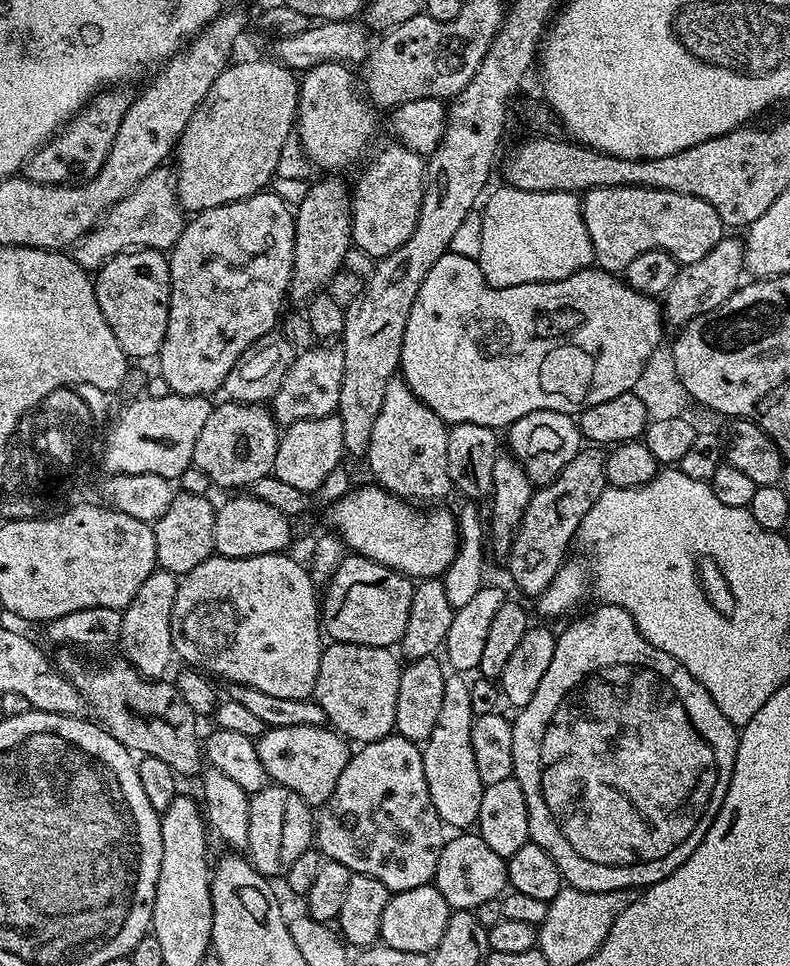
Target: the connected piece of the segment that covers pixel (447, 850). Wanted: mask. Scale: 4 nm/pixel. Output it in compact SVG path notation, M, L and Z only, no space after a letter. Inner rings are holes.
M460 832L449 837L439 855L434 886L455 911L471 911L482 902L499 899L507 889L507 863L483 842L479 833Z

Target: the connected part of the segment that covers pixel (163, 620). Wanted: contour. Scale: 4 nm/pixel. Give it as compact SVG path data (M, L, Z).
M157 570L152 572L138 586L138 594L123 609L122 630L118 641L119 651L145 678L160 678L165 674L168 663L174 660L170 618L174 610L174 598L178 594L180 580L173 572Z

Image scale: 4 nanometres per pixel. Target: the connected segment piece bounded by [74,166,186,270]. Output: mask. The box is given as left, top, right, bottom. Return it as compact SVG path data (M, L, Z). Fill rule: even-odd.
M161 166L146 174L144 181L133 192L126 194L126 198L104 213L100 223L74 245L74 259L78 266L98 270L120 252L138 248L170 250L178 242L186 223L186 213L177 196L177 177L166 169Z

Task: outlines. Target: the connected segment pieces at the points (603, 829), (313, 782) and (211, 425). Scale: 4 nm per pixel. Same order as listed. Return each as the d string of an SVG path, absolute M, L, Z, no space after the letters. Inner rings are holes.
M601 603L596 607L600 608L586 613L585 616L578 617L564 633L561 631L557 635L556 645L554 646L554 659L551 660L549 668L546 669L546 675L542 677L542 683L538 685L534 698L530 698L530 702L526 702L526 706L517 711L516 718L512 721L512 733L514 734L514 770L512 775L522 786L522 794L526 794L528 821L530 822L528 834L531 843L542 846L542 850L546 850L546 854L550 854L556 859L556 865L565 885L578 890L586 890L587 892L622 892L633 890L632 888L643 890L649 884L662 882L662 878L666 878L671 872L676 872L678 866L682 866L686 862L686 858L690 858L694 854L694 850L700 847L700 843L708 839L710 826L716 822L718 810L724 807L724 799L732 787L732 771L734 770L734 762L738 758L738 728L737 725L728 721L726 714L722 714L722 710L718 710L718 706L714 706L714 698L710 698L710 694L706 694L706 690L697 682L694 674L690 674L690 670L686 670L686 666L682 666L682 662L678 662L678 658L666 654L666 650L658 650L641 634L634 622L634 618L630 618L630 614L626 610L622 610L622 606Z
M282 726L269 728L256 740L258 758L262 758L262 766L266 770L272 784L280 784L286 790L294 790L309 806L319 806L327 802L330 794L334 794L334 786L338 786L338 778L342 778L342 770L346 770L350 755L349 741L331 727L325 726Z
M217 403L210 418L206 418L206 426L202 426L198 442L194 442L192 463L212 479L217 489L244 490L272 472L280 432L276 417L265 405L223 403Z

